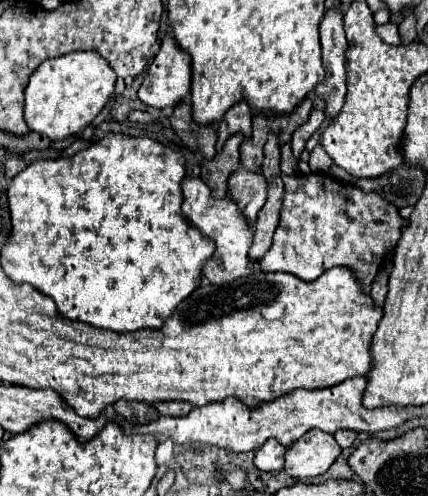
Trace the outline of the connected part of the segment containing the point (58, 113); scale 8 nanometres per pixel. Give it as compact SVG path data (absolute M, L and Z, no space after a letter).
M78 51L44 61L26 87L26 123L48 139L66 139L88 127L114 97L116 73L96 51Z

